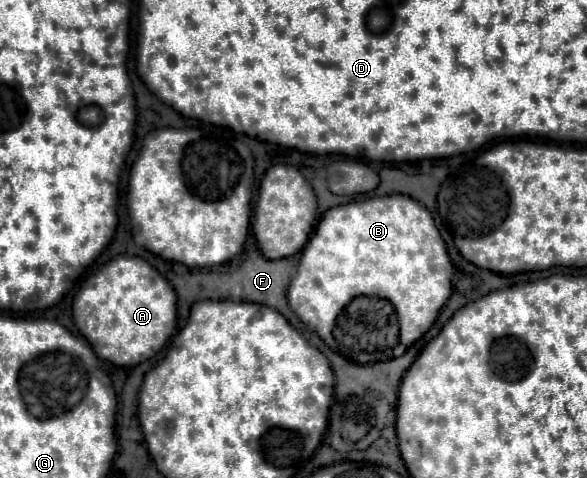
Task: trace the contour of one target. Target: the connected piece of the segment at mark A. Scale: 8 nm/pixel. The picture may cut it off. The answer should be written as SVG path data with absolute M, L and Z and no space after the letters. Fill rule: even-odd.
M120 255L108 261L102 269L98 269L94 275L90 275L82 283L72 305L72 313L74 313L74 323L78 331L88 339L88 343L92 345L94 353L100 359L106 359L122 367L126 365L134 367L154 357L172 335L176 325L176 293L172 285L148 261L144 261L142 257Z

